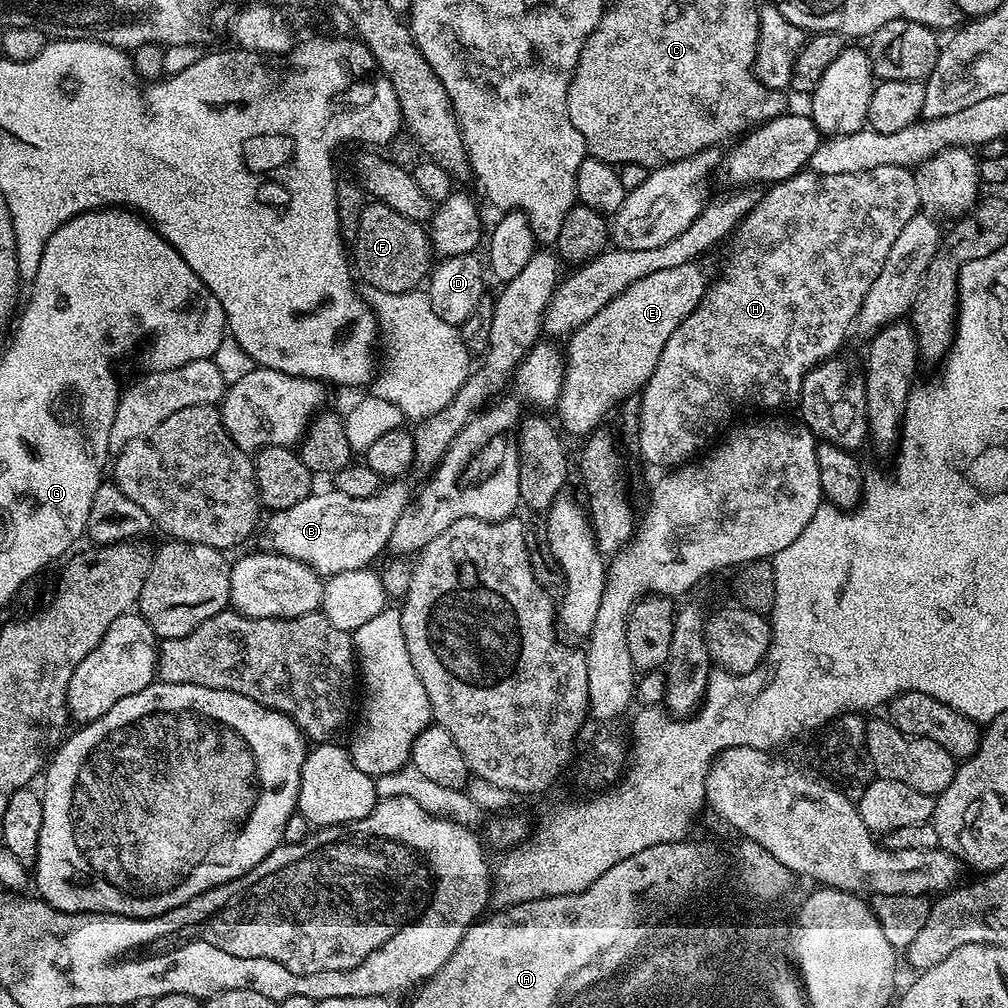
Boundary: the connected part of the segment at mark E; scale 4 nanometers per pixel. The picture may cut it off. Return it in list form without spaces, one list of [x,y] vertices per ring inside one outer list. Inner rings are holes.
[[[693,262],[646,274],[646,278],[634,282],[625,292],[618,294],[618,298],[602,306],[602,310],[598,310],[590,322],[567,337],[564,380],[560,383],[558,405],[559,427],[565,433],[568,431],[584,436],[599,429],[605,423],[604,415],[612,407],[615,409],[628,397],[635,397],[648,383],[658,366],[658,358],[662,358],[662,349],[666,347],[666,342],[670,342],[670,334],[674,334],[680,323],[704,301],[704,294],[710,287],[710,280],[704,277],[704,272],[698,265],[699,263]]]

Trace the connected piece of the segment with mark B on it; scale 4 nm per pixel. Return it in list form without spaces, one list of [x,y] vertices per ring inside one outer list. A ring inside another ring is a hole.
[[[400,478],[393,479],[370,498],[350,498],[335,490],[317,491],[302,498],[298,506],[272,512],[268,520],[267,547],[302,561],[324,578],[346,570],[368,568],[371,560],[387,549],[394,522],[398,522],[402,510],[413,499],[413,489],[408,489],[404,482]]]

